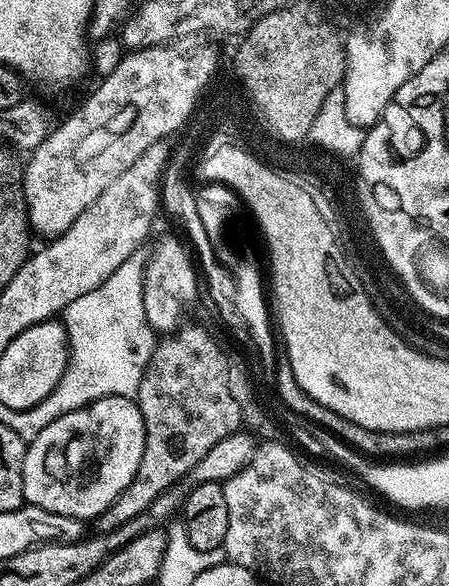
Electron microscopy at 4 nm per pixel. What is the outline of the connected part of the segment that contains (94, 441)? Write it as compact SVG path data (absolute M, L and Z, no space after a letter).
M127 396L99 398L63 418L55 418L51 426L44 428L34 440L28 441L23 462L23 494L26 501L37 508L51 510L51 514L63 514L82 522L92 521L113 497L123 494L139 470L139 458L143 458L145 427L143 414L137 408L136 399Z

